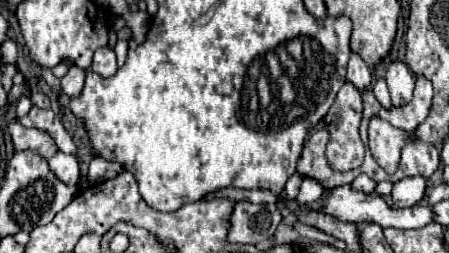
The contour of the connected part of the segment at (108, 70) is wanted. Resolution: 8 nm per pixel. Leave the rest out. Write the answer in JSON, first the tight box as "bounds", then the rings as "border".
{"bounds":[91,47,117,77],"border":[[[101,47],[95,51],[93,57],[93,65],[91,71],[99,73],[101,77],[113,77],[117,73],[117,61],[115,61],[115,53],[109,47]]]}

